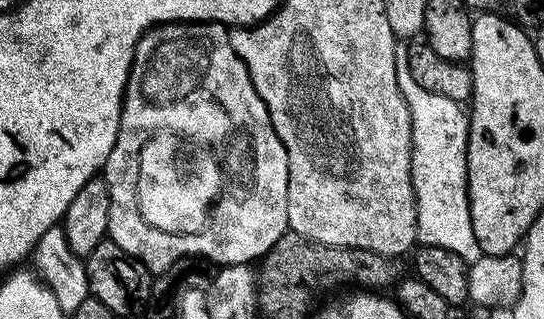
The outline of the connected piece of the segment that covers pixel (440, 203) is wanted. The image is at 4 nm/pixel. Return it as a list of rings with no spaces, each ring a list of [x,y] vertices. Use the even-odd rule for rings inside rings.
[[[398,61],[397,79],[411,112],[411,144],[413,145],[411,148],[411,184],[417,205],[417,242],[423,246],[447,248],[447,252],[455,252],[464,262],[472,264],[482,257],[482,253],[479,240],[475,240],[475,232],[471,228],[471,212],[469,211],[469,189],[467,188],[469,120],[466,111],[462,103],[447,100],[447,96],[435,96],[435,92],[427,92],[427,88],[415,84],[409,71],[408,61]]]

